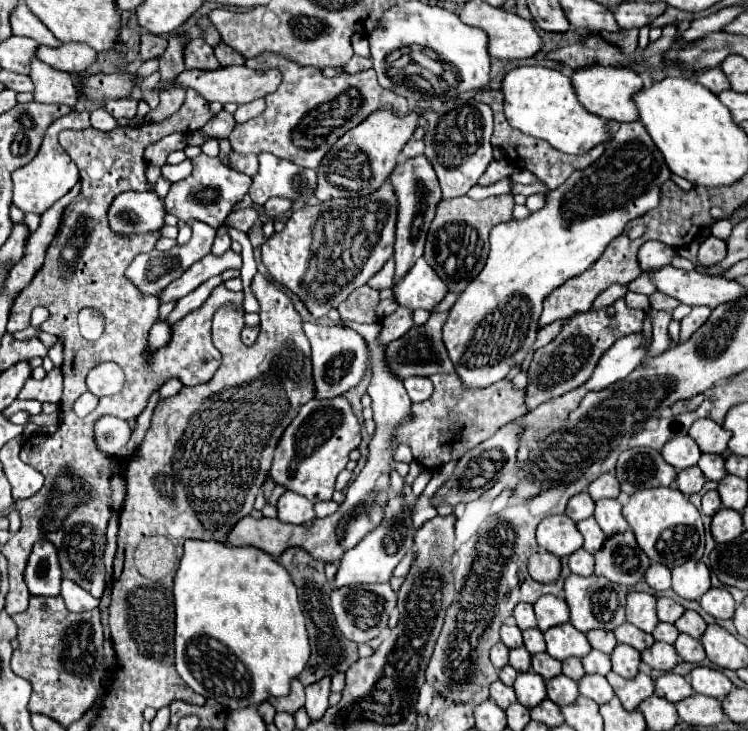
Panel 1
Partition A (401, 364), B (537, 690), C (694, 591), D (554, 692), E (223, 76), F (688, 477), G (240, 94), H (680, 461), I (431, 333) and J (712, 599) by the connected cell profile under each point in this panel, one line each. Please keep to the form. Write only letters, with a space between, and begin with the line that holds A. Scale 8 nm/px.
A I
B
C
D
E G
F
H
J

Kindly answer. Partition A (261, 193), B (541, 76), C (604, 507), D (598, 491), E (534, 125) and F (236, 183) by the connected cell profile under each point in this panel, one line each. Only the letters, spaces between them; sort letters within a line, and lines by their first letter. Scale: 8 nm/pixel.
A
B E
C
D
F

